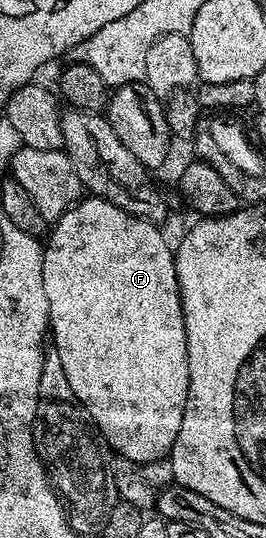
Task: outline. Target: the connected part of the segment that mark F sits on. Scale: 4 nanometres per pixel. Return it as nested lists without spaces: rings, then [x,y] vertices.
[[[84,197],[64,214],[61,219],[55,220],[54,226],[51,228],[50,236],[52,240],[43,244],[44,260],[42,261],[42,285],[46,285],[46,301],[48,302],[48,326],[50,328],[50,343],[54,350],[58,353],[58,357],[62,361],[62,370],[66,372],[66,381],[70,381],[70,389],[74,389],[74,397],[78,397],[85,409],[90,413],[90,417],[96,422],[96,428],[103,435],[105,444],[119,458],[129,459],[130,461],[138,461],[139,463],[149,463],[150,461],[158,461],[159,459],[171,456],[172,446],[178,437],[178,433],[182,429],[182,413],[186,409],[186,397],[188,396],[188,382],[190,381],[190,369],[188,368],[188,350],[186,349],[186,321],[182,313],[182,297],[180,296],[180,286],[178,285],[178,273],[176,272],[176,257],[174,254],[173,244],[164,240],[164,235],[160,232],[161,228],[154,223],[148,223],[145,219],[134,217],[130,213],[126,213],[126,209],[118,209],[118,205],[114,205],[110,201],[99,197]]]

